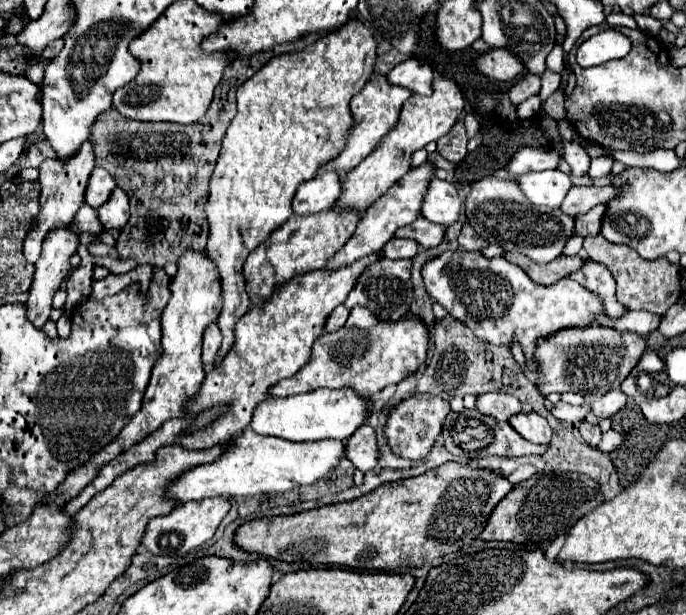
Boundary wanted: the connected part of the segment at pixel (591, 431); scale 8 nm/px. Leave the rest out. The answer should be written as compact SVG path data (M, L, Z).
M582 420L582 422L578 424L578 430L580 430L582 438L584 438L588 444L596 446L596 444L600 442L600 436L602 436L602 432L600 432L600 428L598 428L596 424L592 424L592 422L588 422L588 420Z

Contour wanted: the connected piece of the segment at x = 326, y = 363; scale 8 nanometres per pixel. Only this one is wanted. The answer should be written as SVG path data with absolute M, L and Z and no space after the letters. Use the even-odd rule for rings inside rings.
M356 306L340 330L326 332L314 342L308 364L294 378L280 380L268 392L274 398L284 398L318 388L352 388L358 396L372 400L386 386L412 376L426 360L426 350L428 326L420 318L404 316L400 322L382 322L370 310Z

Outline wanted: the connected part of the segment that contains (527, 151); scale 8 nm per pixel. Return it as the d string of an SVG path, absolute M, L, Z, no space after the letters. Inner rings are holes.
M522 148L512 156L512 162L508 162L506 170L510 172L512 178L518 178L528 172L538 172L538 170L550 170L556 168L560 162L560 156L556 152L542 152L534 148Z

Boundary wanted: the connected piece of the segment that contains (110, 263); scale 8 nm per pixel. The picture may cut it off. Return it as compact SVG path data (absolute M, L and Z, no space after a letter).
M99 256L97 260L97 265L108 268L111 273L121 274L133 270L138 264L135 260L132 260L132 258L120 260L113 259L109 256Z

